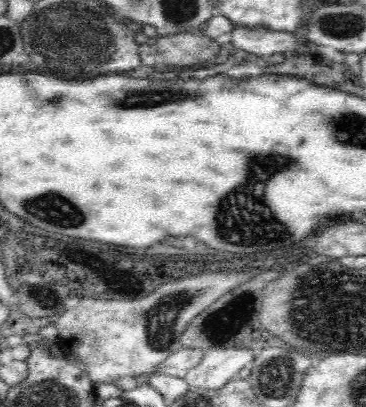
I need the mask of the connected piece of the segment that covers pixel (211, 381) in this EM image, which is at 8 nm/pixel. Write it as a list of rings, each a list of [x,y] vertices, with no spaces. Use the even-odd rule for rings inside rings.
[[[211,349],[187,372],[184,380],[190,391],[219,391],[238,376],[241,369],[250,367],[254,357],[255,353],[247,349]]]

